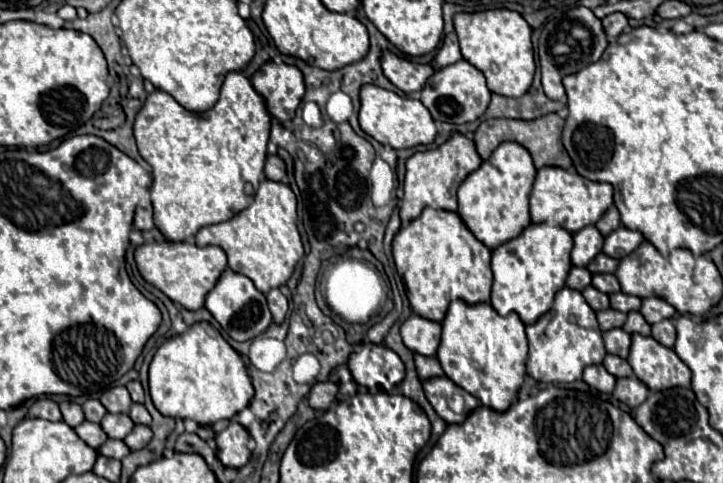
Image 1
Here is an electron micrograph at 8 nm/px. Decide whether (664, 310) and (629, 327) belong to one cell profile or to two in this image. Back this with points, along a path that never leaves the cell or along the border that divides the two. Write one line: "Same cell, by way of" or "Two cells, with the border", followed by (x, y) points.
Two cells, with the border (639, 311), (643, 315), (643, 318), (650, 325), (652, 325)

